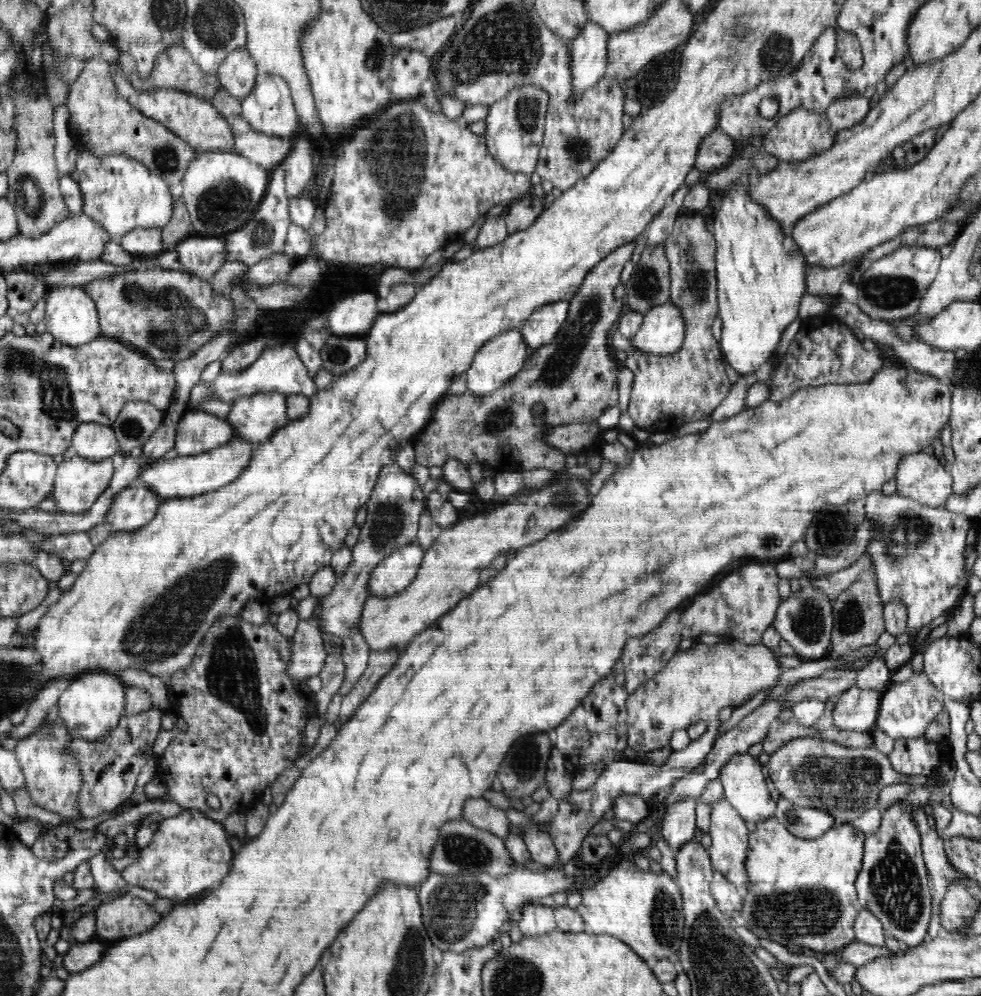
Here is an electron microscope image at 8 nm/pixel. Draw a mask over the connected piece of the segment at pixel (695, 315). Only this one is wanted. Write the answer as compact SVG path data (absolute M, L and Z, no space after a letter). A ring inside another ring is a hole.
M681 210L674 224L674 231L663 246L670 265L670 303L674 304L684 317L684 344L672 356L648 356L630 352L622 365L634 373L627 412L636 426L645 429L649 434L671 433L685 422L708 419L714 408L720 406L722 400L728 396L732 385L726 375L721 346L712 335L712 323L719 315L715 267L717 244L712 232L706 226L704 216L701 213Z

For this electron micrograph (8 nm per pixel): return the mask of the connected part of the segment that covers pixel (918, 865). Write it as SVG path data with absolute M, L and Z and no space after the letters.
M918 788L881 816L880 828L864 838L863 860L856 876L858 898L880 920L883 933L894 936L903 946L915 947L928 939L933 901L914 810L928 805L930 796L931 790Z

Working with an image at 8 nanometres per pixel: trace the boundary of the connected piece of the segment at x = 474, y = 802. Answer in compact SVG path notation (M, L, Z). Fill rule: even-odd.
M483 797L468 798L462 806L462 816L476 828L493 832L501 839L510 836L510 820L505 811L492 806Z

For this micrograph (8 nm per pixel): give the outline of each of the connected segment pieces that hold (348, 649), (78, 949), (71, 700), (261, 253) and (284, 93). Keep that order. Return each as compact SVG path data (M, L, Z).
M397 464L388 465L383 468L375 490L372 491L371 499L365 504L367 517L359 526L360 534L357 542L351 548L352 560L345 568L342 576L337 580L333 591L325 597L316 599L318 614L315 619L320 630L328 634L336 635L342 639L343 650L341 659L344 662L346 673L344 683L339 688L338 698L346 696L354 684L364 675L366 671L371 646L364 637L362 631L362 614L365 601L365 582L369 573L380 564L384 557L390 556L392 552L406 547L407 544L416 542L418 519L422 511L427 508L424 504L424 493L422 486L418 486L406 471Z
M91 939L82 943L72 942L71 947L63 955L63 967L71 974L82 972L103 957L103 952L112 946L112 942Z
M84 673L76 678L59 696L58 719L68 734L85 741L97 741L108 736L125 713L126 685L117 676L108 673Z
M280 164L270 172L267 192L258 209L252 214L252 219L240 229L223 238L226 242L223 245L227 250L225 262L244 262L250 268L256 262L266 260L276 252L285 252L287 233L290 226L287 178L283 164Z
M257 72L252 92L241 99L240 115L252 128L267 133L268 136L295 137L300 132L299 115L291 97L287 81L275 73Z

